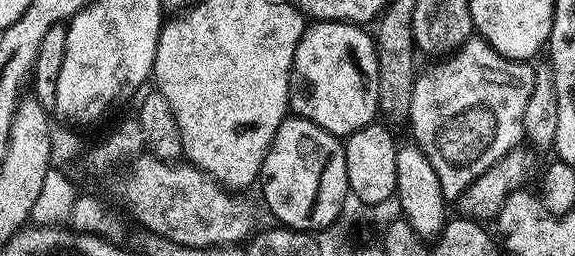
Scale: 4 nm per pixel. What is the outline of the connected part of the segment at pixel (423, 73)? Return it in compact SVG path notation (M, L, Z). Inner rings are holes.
M476 35L463 42L457 52L433 63L430 69L422 68L418 72L409 116L412 140L427 155L431 167L435 167L439 187L443 187L447 199L460 198L463 190L479 179L491 163L503 159L503 155L522 144L525 136L523 111L527 111L527 99L531 99L534 87L535 69L530 62L507 59Z

